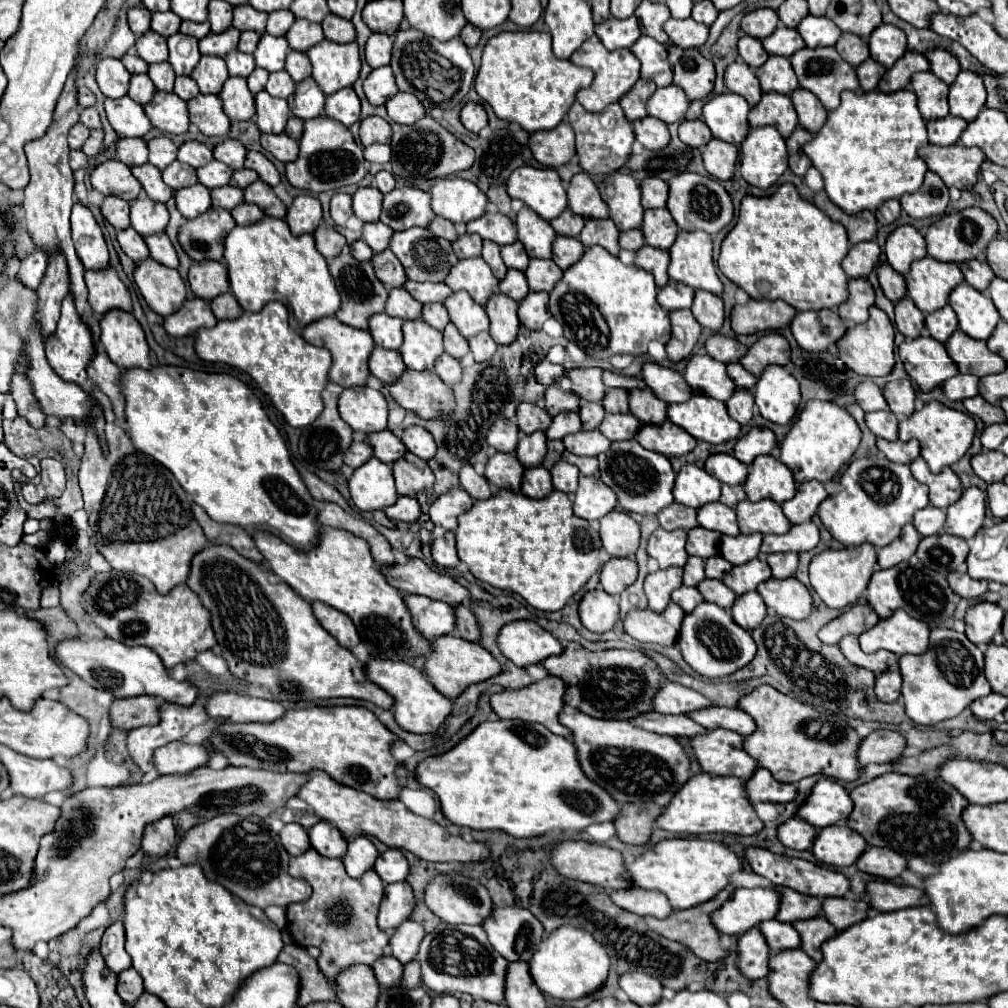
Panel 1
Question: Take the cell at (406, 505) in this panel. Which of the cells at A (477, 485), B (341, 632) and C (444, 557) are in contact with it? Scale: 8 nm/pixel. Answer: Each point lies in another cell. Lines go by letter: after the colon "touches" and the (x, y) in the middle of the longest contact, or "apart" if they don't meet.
A: apart
B: apart
C: apart

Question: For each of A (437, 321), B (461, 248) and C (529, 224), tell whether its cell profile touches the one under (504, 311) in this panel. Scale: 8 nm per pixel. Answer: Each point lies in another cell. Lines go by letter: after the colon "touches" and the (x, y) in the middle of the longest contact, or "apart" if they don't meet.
A: apart
B: apart
C: apart

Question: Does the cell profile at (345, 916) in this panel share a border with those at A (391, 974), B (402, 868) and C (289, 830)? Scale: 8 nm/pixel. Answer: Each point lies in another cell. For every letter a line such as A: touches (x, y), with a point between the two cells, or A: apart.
A: touches (377, 959)
B: touches (379, 875)
C: touches (301, 854)

